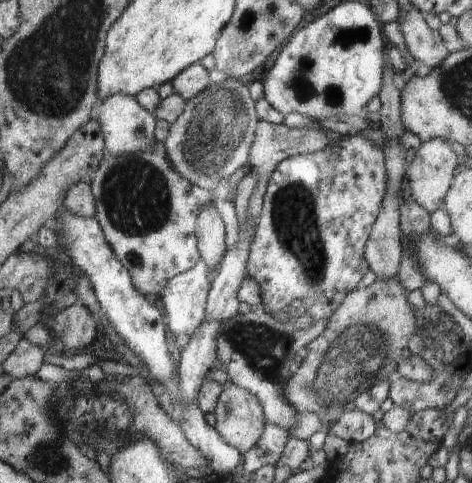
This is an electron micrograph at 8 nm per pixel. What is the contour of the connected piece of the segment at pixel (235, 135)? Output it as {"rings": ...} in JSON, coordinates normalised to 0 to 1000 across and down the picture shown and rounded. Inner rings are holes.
{"rings":[[[511,166],[447,170],[419,190],[417,199],[405,201],[392,213],[379,240],[358,259],[356,282],[347,294],[354,327],[369,340],[379,360],[396,366],[409,381],[449,393],[468,369],[492,362],[519,340],[523,323],[530,321],[540,261],[547,259],[544,240],[547,236],[536,228],[536,207],[528,199],[523,176],[517,176]]]}

